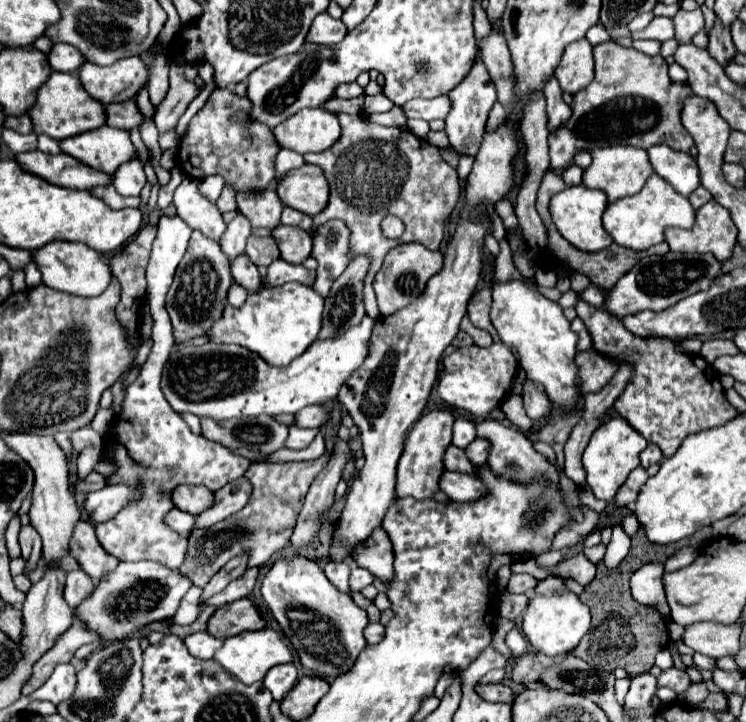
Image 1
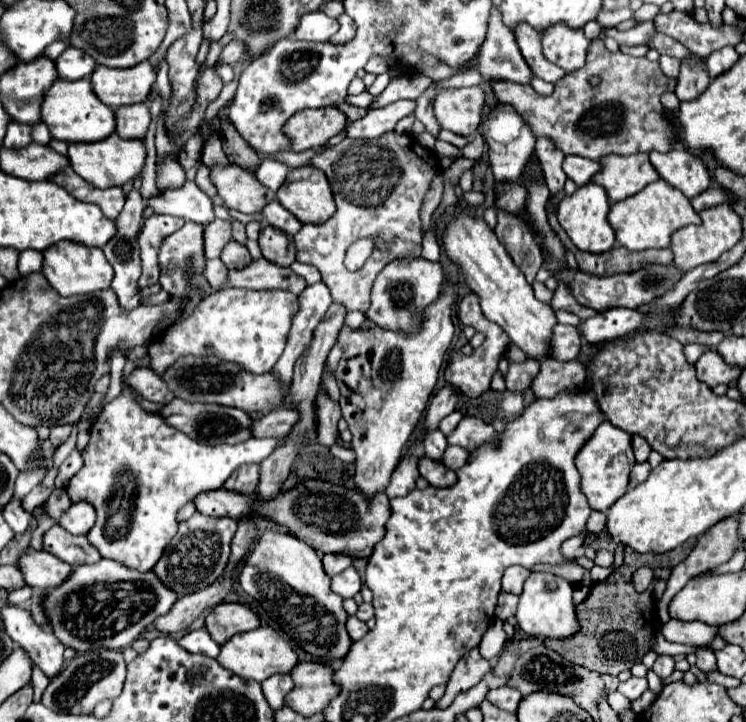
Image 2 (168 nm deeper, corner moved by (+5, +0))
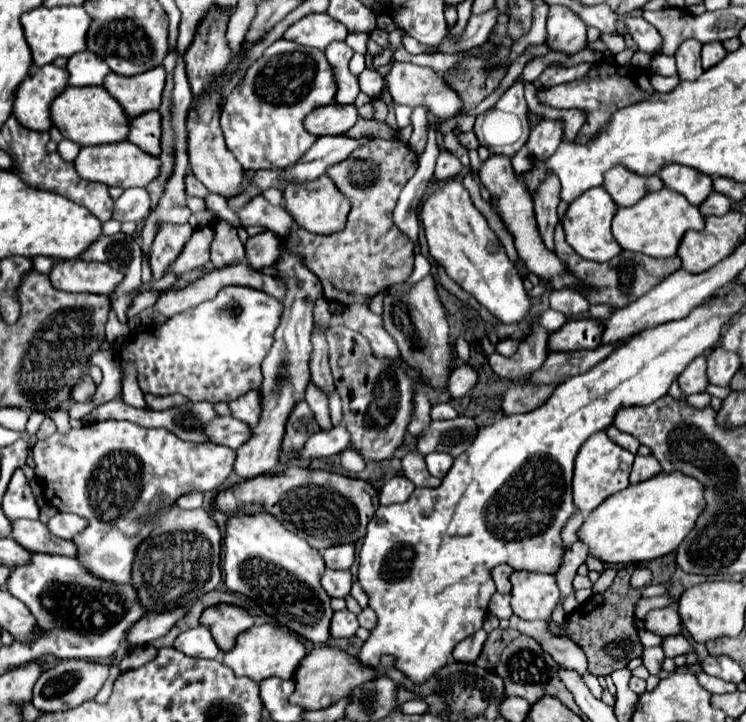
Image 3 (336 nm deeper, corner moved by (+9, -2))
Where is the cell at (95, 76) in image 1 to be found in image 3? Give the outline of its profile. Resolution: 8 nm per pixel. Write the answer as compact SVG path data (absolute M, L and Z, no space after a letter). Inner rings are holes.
M153 68L139 76L115 76L109 72L103 80L103 88L123 106L127 116L157 110L161 104L161 92L165 86L165 68Z

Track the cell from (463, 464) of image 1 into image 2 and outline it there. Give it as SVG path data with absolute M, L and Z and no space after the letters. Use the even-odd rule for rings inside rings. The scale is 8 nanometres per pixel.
M429 430L425 432L425 438L423 438L423 448L425 448L425 454L433 460L441 460L445 448L447 448L447 440L445 440L445 434L441 430Z

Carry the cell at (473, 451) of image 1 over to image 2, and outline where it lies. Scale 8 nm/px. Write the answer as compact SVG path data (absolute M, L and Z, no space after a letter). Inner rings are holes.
M447 446L447 450L443 452L441 462L443 462L443 466L447 466L451 470L457 470L457 468L461 468L467 462L467 458L469 458L467 450L463 450L459 446Z

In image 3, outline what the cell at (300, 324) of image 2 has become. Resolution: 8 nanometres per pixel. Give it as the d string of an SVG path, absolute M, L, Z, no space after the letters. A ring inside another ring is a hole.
M251 390L251 392L239 396L239 400L229 404L233 416L251 424L251 428L257 426L257 422L261 418L261 396L259 394L261 394L259 390Z

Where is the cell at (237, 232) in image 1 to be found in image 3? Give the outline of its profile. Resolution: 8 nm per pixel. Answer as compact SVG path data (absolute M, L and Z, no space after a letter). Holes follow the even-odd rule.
M211 226L205 228L197 228L191 236L191 240L187 242L187 248L183 248L183 256L179 256L179 260L175 260L175 264L171 264L169 272L191 272L197 266L203 266L209 262L209 252L211 252L211 242L215 238L215 230Z

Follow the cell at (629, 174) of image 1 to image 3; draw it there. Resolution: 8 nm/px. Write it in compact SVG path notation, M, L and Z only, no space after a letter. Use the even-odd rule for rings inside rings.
M611 168L605 172L605 182L603 188L609 192L613 202L617 206L633 206L651 190L663 188L661 178L655 176L639 176L635 172L629 172L627 168Z

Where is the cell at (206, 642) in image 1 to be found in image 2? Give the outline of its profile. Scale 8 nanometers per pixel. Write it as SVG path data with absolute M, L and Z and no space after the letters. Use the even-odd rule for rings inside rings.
M205 628L201 630L193 630L189 634L185 634L179 644L187 650L187 652L193 652L193 654L205 654L209 658L217 658L219 654L219 644L209 636L209 632Z

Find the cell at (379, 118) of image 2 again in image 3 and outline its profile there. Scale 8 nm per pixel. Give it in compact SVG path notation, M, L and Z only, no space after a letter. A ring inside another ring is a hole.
M345 134L339 136L321 136L311 148L309 152L291 168L285 170L285 184L291 180L315 180L317 176L325 174L325 170L333 164L337 164L339 160L345 160L355 148L369 144L371 138L363 136L363 138L351 138Z

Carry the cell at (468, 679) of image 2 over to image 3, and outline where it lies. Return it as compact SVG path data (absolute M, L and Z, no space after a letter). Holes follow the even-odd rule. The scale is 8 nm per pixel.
M479 630L475 632L475 636L469 636L467 640L459 642L455 646L455 652L453 652L453 660L457 662L465 662L465 664L475 664L481 650L483 650L483 644L487 640L487 632L485 630Z

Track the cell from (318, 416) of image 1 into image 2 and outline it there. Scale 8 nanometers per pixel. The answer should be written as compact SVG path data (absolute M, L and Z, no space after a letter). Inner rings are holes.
M271 410L263 418L255 420L255 438L283 438L299 420L295 410Z

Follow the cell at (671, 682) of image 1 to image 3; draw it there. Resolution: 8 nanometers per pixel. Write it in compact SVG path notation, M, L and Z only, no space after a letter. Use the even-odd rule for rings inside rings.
M659 646L657 648L645 648L643 650L643 664L645 664L645 668L651 674L659 674L661 672L663 660L665 660L665 654L663 654L663 650Z

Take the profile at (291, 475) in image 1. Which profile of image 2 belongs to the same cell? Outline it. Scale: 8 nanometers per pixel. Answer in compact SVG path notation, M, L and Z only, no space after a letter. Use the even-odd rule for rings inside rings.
M195 512L187 522L179 524L179 532L167 544L167 550L163 550L163 558L159 558L159 562L151 570L169 590L175 590L179 598L193 594L195 590L207 588L219 576L223 576L227 568L235 530L237 522L231 518L211 518Z

